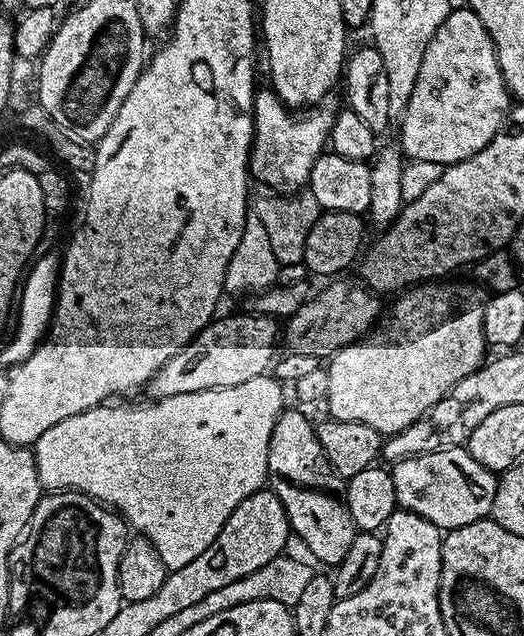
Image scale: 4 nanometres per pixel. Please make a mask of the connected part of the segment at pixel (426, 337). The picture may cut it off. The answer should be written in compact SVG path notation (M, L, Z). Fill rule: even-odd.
M447 281L445 285L441 283L424 283L415 285L407 290L404 290L397 298L399 298L393 305L393 314L391 314L384 327L382 325L376 326L368 335L362 336L361 339L354 343L351 343L345 347L341 347L336 354L330 356L327 363L327 370L329 373L329 394L327 396L327 404L329 403L328 415L332 420L341 421L359 421L360 424L370 425L371 428L381 433L382 436L388 437L394 435L397 432L402 432L403 429L407 429L408 425L414 424L419 420L439 400L442 400L444 396L463 379L467 377L473 371L477 371L481 367L481 364L485 361L487 352L487 344L485 341L485 304L483 295L481 299L480 293L467 286L459 285L457 283L449 283L453 281Z

